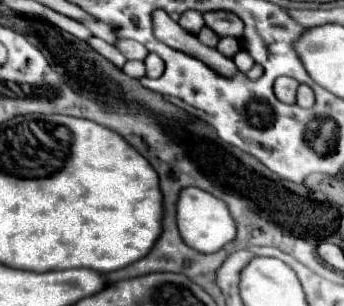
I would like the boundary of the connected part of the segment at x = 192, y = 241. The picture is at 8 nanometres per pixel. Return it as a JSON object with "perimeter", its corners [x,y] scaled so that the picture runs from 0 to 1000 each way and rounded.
{"perimeter":[[[576,611],[529,618],[523,650],[512,663],[512,690],[517,690],[517,703],[512,703],[517,709],[517,748],[523,748],[535,794],[552,801],[558,814],[581,820],[581,827],[628,827],[657,794],[680,788],[680,775],[686,775],[686,722],[669,703],[663,670],[605,624],[587,624]]]}

